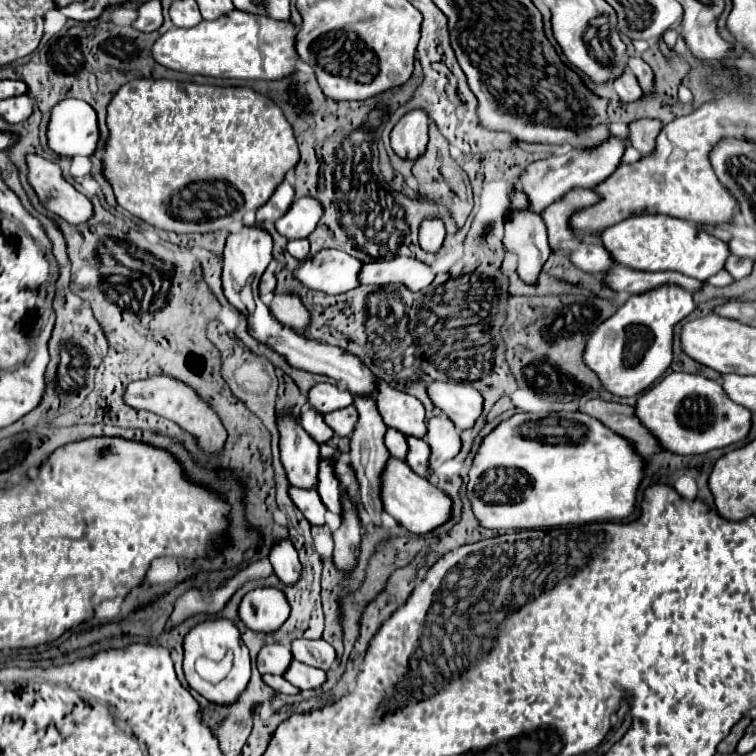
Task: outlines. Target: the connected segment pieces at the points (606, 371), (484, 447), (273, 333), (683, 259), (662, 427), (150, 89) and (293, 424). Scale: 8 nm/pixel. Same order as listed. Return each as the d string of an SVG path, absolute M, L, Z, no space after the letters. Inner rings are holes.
M679 285L631 295L625 305L607 321L597 325L585 343L583 361L597 373L601 387L615 397L633 397L651 387L671 365L673 327L695 309L691 293Z
M517 413L501 421L489 435L483 437L473 457L465 493L471 501L471 511L477 523L485 529L537 529L569 523L625 521L635 511L643 465L643 457L635 453L627 439L615 435L585 413Z
M241 227L237 233L229 233L225 241L225 251L223 251L223 289L225 297L233 307L237 307L249 321L249 333L273 347L277 353L281 353L291 367L305 369L311 373L321 373L329 375L333 379L343 379L353 395L375 395L377 385L375 385L375 375L351 353L343 353L339 347L321 343L321 341L311 341L307 337L301 337L293 329L281 327L277 321L273 321L267 305L259 299L259 279L267 265L271 263L271 235L261 229L261 227Z
M669 215L629 217L603 229L599 239L615 263L639 271L677 271L687 277L697 277L699 281L707 281L711 275L721 271L729 257L729 249L721 239L701 231L691 221Z
M671 373L657 381L637 399L633 413L657 443L663 445L661 449L675 455L701 455L723 449L743 441L751 427L751 413L733 403L719 383L691 373Z
M135 79L125 83L111 99L107 107L107 129L109 129L109 137L103 147L103 175L111 183L117 203L131 215L159 229L167 229L175 233L211 233L211 231L227 229L231 223L241 221L247 211L255 211L261 205L265 205L265 201L269 201L269 197L273 195L275 187L283 181L285 173L299 163L297 141L293 137L291 125L285 121L285 115L273 101L253 91L251 87L215 87L215 85L169 79Z
M291 413L277 415L279 451L291 485L311 489L317 485L319 469L319 445L305 433L299 419Z

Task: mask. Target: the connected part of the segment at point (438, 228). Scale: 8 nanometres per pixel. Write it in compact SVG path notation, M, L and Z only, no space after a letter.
M429 219L429 221L421 223L419 243L421 243L423 251L437 253L441 243L443 243L443 237L445 237L445 227L443 227L443 223L439 219Z

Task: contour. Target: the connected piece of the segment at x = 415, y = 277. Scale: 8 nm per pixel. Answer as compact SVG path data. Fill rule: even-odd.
M411 257L377 259L371 263L365 263L361 269L361 283L365 285L401 283L413 293L429 287L433 279L435 279L433 269Z

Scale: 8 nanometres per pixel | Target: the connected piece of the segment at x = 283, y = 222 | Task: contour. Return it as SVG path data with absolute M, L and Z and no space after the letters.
M299 197L293 201L289 213L275 223L275 227L287 239L305 239L315 231L321 213L321 201L315 197Z

